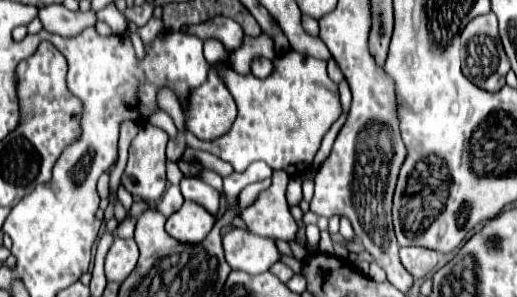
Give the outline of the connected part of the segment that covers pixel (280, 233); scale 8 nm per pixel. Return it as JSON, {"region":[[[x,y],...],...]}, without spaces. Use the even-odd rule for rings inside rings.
{"region":[[[276,170],[272,174],[272,186],[264,190],[252,206],[240,212],[240,218],[244,220],[250,232],[258,236],[278,238],[284,242],[296,240],[298,224],[292,218],[284,196],[288,180],[290,178],[284,170]]]}

